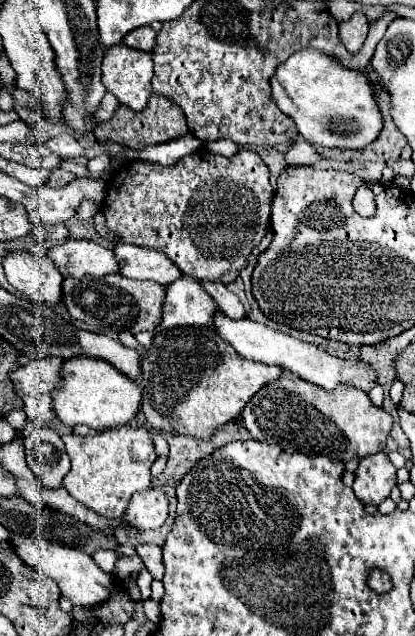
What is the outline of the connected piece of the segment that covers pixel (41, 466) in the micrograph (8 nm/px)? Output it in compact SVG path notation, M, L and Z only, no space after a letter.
M37 427L23 439L25 461L45 489L59 489L69 471L69 457L61 435L49 427Z

